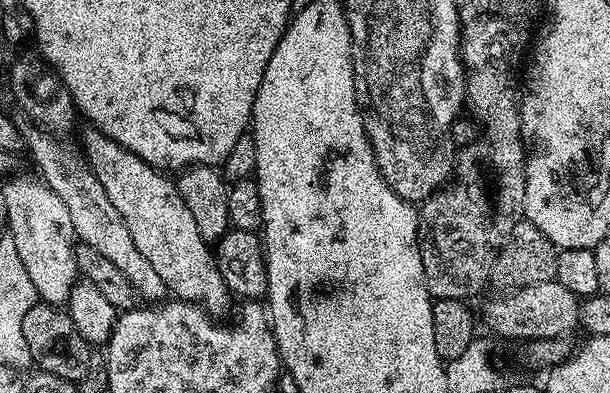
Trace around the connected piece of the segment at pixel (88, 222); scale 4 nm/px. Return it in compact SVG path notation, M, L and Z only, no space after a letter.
M21 124L20 134L24 137L27 152L29 154L32 152L32 161L37 169L35 172L69 209L69 218L73 221L77 240L81 244L94 248L94 251L101 252L114 267L118 267L118 271L122 271L122 275L130 279L137 294L143 300L144 297L148 300L145 302L163 302L166 290L158 271L154 271L154 267L150 267L149 261L142 256L142 251L134 247L134 239L130 239L130 231L126 231L126 223L122 223L122 215L118 215L114 203L110 203L106 191L102 191L102 183L98 183L94 171L83 156L77 150L75 153L70 146L63 145L57 134L41 129L39 125Z

